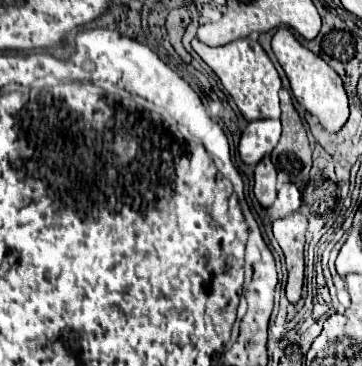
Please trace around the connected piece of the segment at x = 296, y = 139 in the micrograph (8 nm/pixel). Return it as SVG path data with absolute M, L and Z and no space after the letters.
M280 89L282 103L282 137L272 151L272 163L278 171L280 183L294 183L304 189L312 167L312 149L306 137L306 129L298 111L292 105L292 97L286 89Z

